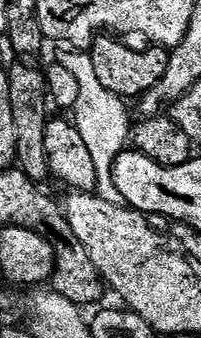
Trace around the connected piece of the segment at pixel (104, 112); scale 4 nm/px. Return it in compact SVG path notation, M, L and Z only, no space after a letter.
M62 51L66 52L56 56L57 63L62 64L64 70L69 70L80 86L80 98L76 98L76 106L72 109L72 119L76 130L80 130L84 143L92 154L92 163L96 165L97 195L103 196L109 204L122 204L122 195L120 190L116 190L114 181L114 163L119 154L127 151L128 141L132 136L132 119L130 120L129 114L126 113L127 101L123 97L112 94L112 90L107 90L100 83L100 77L92 66L89 51Z

